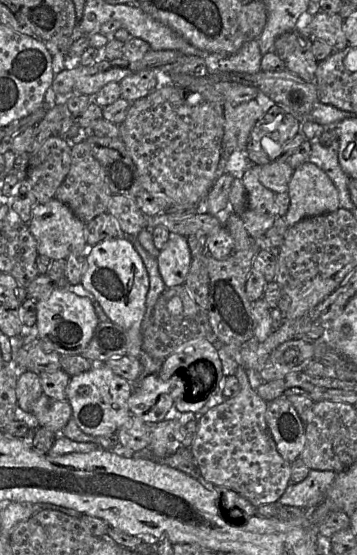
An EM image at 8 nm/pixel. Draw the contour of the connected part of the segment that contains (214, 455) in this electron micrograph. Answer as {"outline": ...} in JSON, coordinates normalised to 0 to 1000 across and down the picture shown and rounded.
{"outline":[[[616,620],[611,636],[622,652],[630,677],[661,677],[672,692],[669,706],[630,719],[577,744],[557,746],[555,773],[532,811],[555,836],[560,852],[585,870],[647,881],[703,905],[714,914],[748,908],[773,908],[815,870],[815,836],[776,813],[745,762],[751,724],[734,719],[697,688],[692,668],[672,658],[669,631],[675,625]]]}

